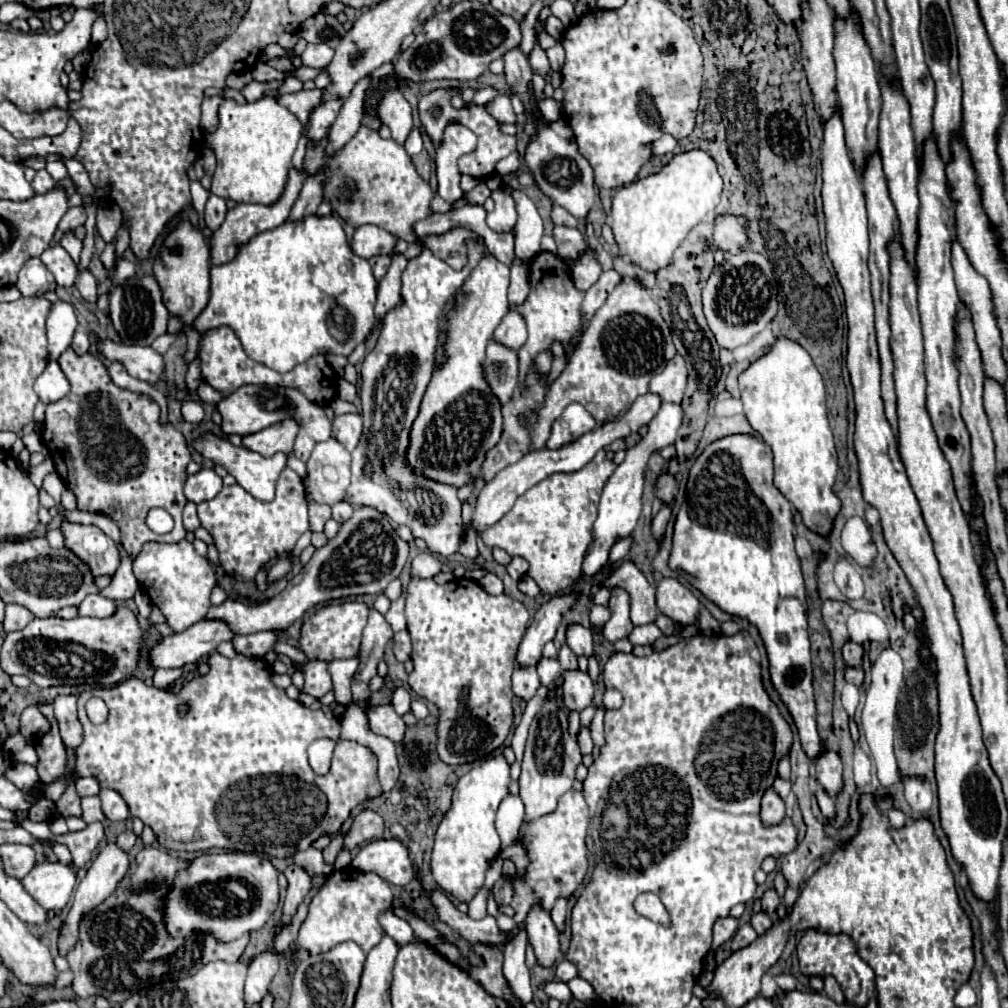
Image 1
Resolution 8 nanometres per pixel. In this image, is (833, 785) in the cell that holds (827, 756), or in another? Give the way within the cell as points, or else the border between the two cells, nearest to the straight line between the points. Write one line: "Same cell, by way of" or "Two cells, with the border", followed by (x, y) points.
Same cell, by way of (826, 771)

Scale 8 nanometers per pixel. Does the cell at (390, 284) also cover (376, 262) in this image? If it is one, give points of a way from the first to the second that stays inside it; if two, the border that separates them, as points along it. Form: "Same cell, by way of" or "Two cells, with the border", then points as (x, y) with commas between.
Two cells, with the border (377, 281), (382, 280), (382, 278), (386, 275), (386, 272), (388, 272), (388, 268), (391, 264), (392, 254)

